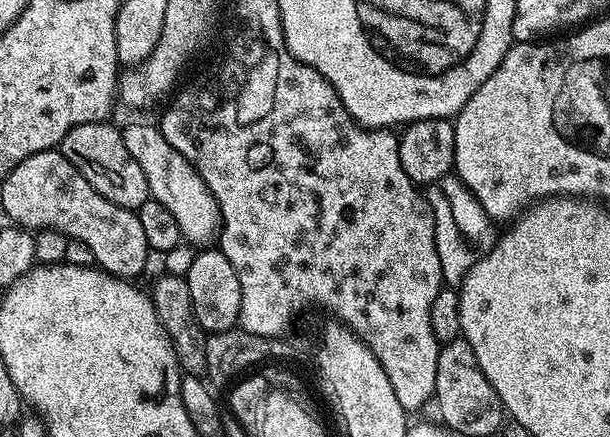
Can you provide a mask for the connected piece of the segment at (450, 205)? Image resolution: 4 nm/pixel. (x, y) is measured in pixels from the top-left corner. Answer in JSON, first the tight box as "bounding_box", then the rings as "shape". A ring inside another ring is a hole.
{"bounding_box":[427,175,494,287],"shape":[[[456,175],[447,176],[437,184],[428,186],[427,196],[431,211],[435,215],[435,247],[439,251],[442,282],[449,287],[460,286],[471,267],[475,267],[479,259],[483,259],[493,250],[494,226],[481,204]]]}

